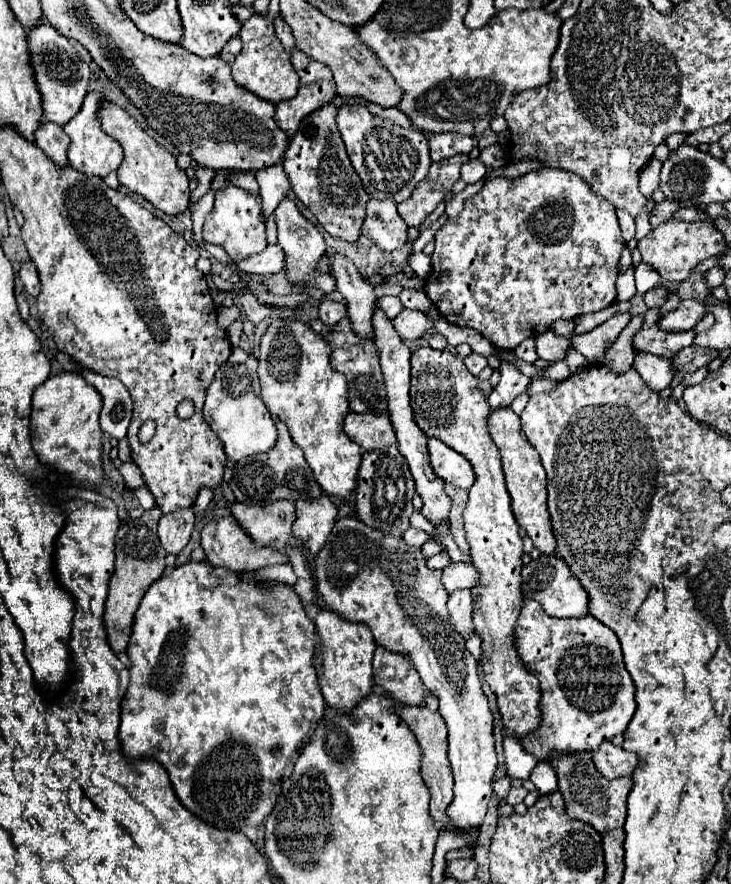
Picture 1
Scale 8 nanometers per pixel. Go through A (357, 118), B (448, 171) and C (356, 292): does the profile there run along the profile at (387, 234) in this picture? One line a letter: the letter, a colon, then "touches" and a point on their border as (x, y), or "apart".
A: touches (384, 199)
B: touches (397, 210)
C: apart

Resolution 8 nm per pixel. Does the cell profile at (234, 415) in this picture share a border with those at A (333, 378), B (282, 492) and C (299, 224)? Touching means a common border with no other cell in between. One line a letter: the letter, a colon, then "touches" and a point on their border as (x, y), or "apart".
A: touches (260, 392)
B: touches (268, 449)
C: apart

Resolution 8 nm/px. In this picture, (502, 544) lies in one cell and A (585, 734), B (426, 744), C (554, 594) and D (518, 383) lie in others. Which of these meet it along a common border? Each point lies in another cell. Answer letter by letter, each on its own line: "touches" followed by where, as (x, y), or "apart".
A: touches (527, 671)
B: apart
C: touches (522, 582)
D: touches (488, 403)

